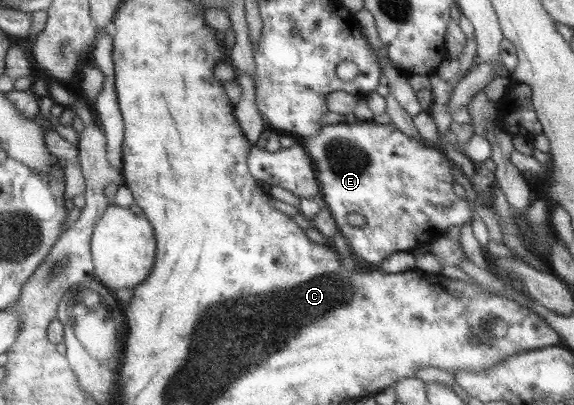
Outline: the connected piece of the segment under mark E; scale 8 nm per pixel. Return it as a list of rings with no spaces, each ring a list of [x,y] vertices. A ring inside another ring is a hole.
[[[357,120],[350,125],[345,122],[323,125],[313,137],[301,140],[300,144],[315,168],[319,194],[332,215],[337,231],[344,237],[356,258],[379,264],[392,253],[409,252],[437,241],[441,236],[445,236],[448,227],[461,226],[471,216],[464,195],[452,190],[454,181],[451,165],[445,154],[423,145],[416,139],[406,137],[392,123],[381,125],[372,120]],[[348,213],[360,213],[365,223],[362,226],[348,224]]]

